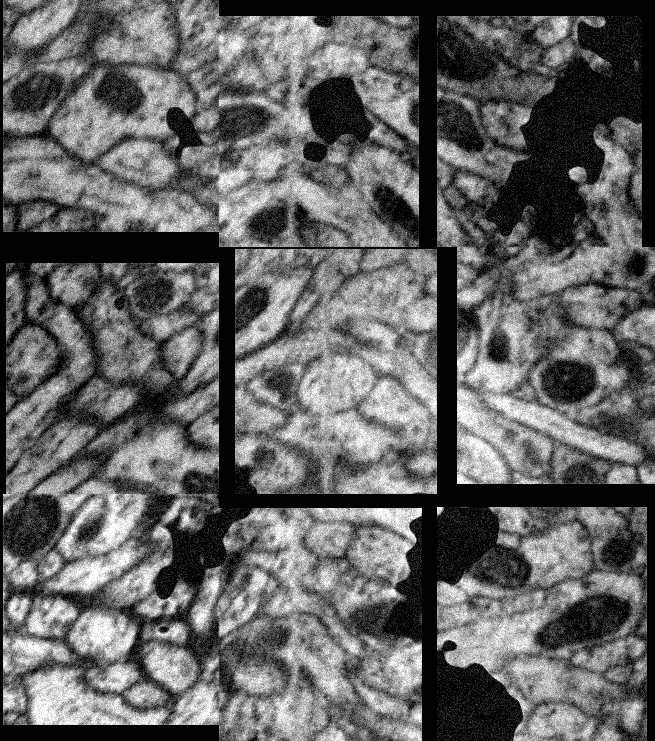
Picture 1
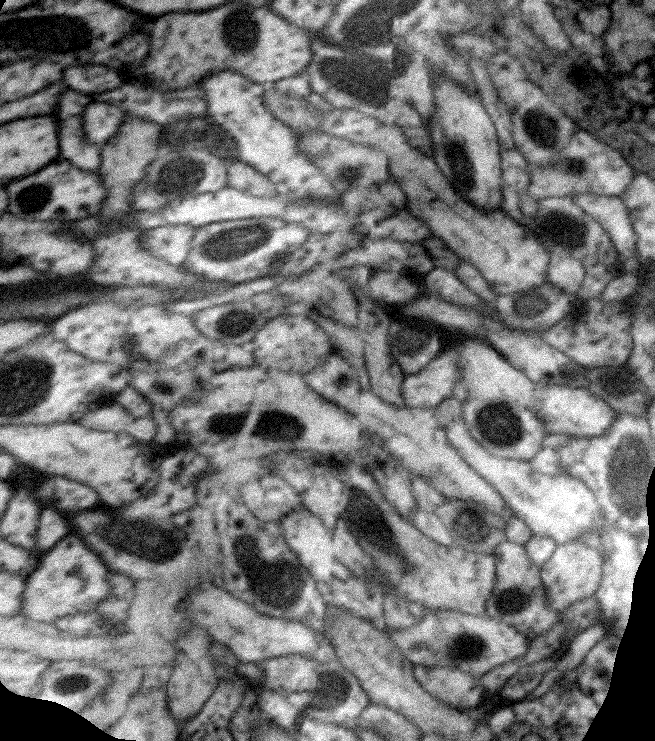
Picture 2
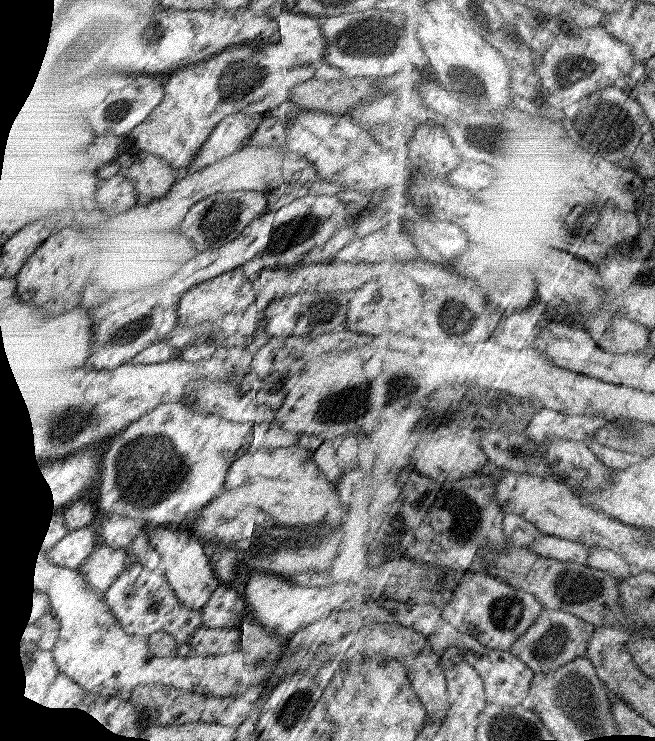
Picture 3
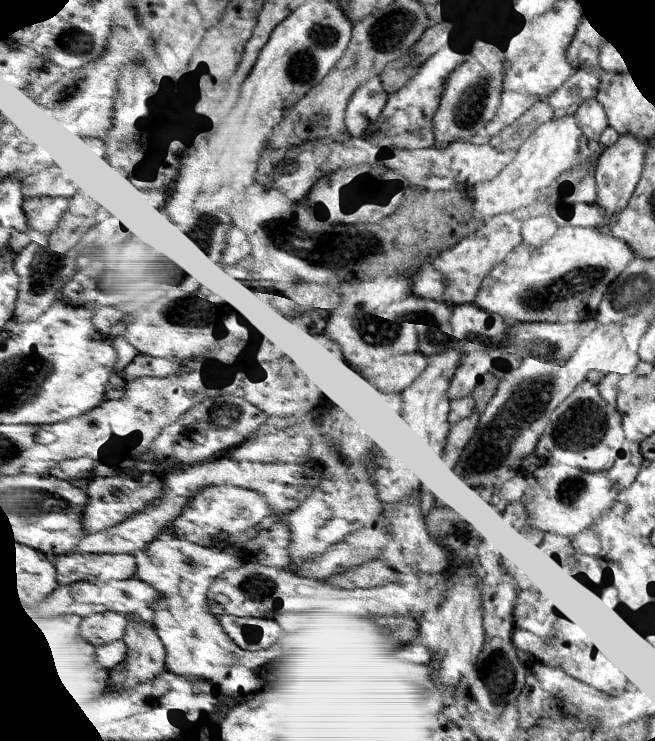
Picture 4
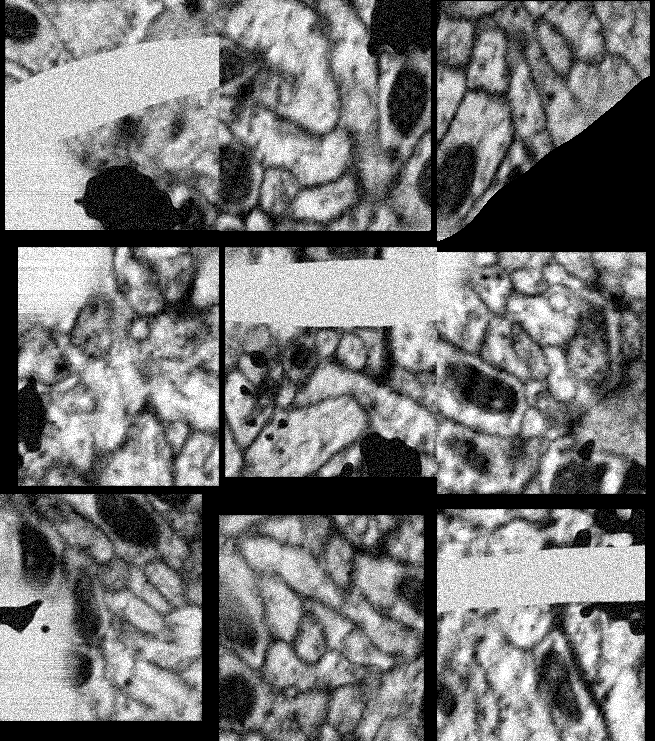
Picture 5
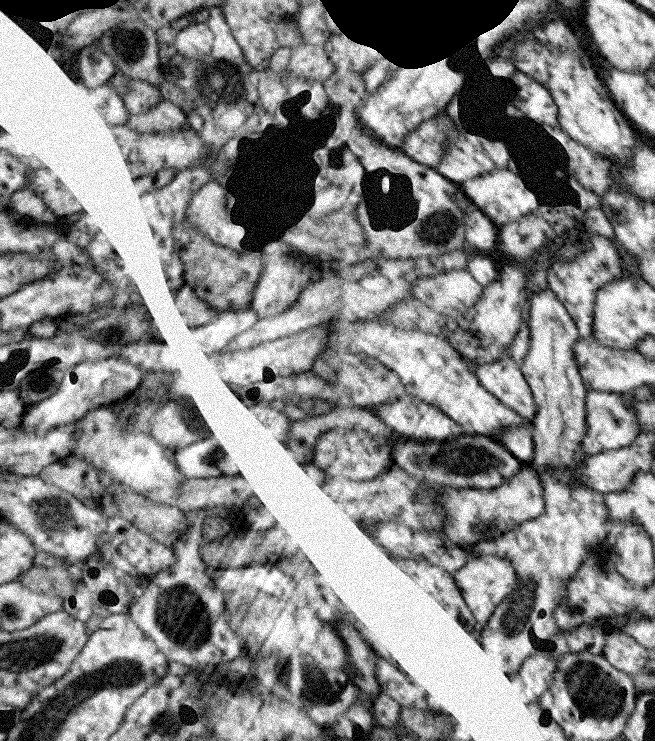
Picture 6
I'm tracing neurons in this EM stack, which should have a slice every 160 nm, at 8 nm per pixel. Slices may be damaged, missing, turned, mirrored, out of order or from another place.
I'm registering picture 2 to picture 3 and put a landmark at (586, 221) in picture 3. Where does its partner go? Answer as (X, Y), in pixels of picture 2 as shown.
(508, 312)

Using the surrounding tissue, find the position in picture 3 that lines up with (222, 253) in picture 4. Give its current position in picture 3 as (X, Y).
(333, 467)

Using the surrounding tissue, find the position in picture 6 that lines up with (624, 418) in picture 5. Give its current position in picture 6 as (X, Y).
(145, 535)

